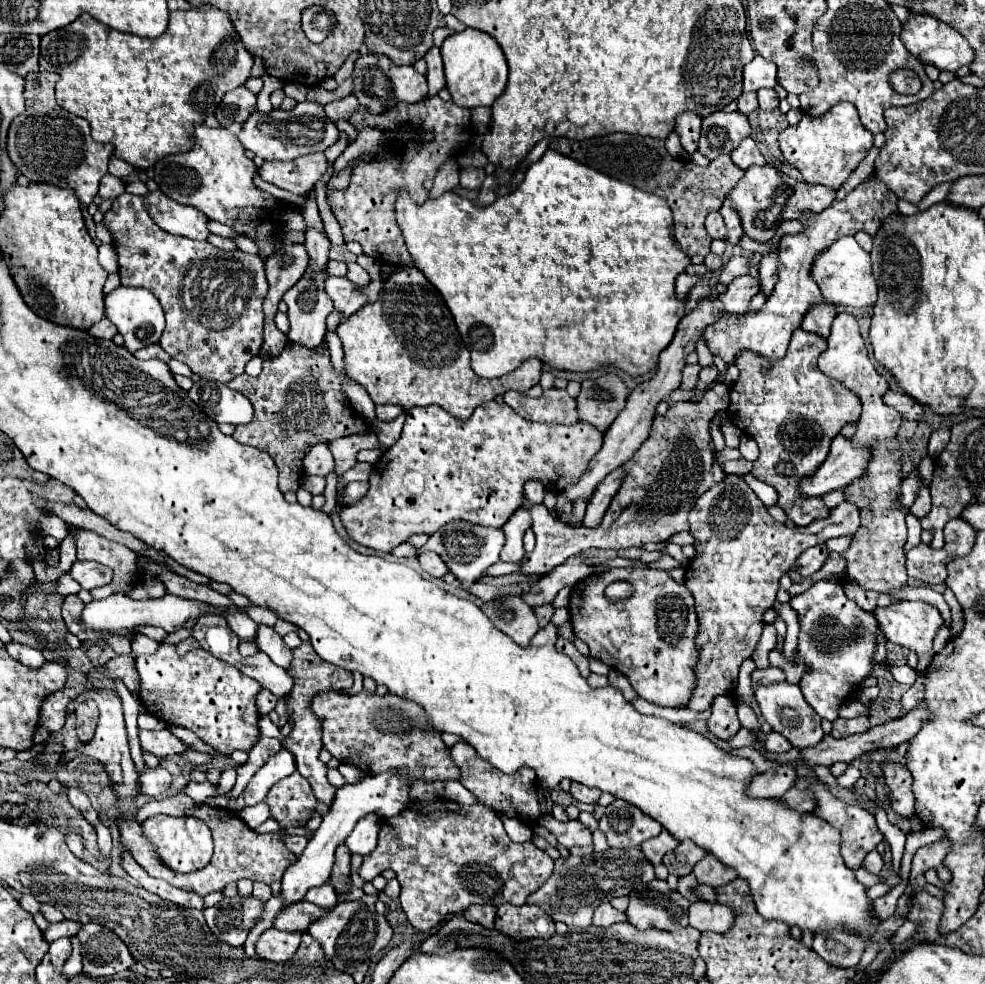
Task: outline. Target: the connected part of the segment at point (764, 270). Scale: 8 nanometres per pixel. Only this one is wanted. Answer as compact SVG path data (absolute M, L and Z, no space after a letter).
M778 252L764 256L760 262L760 278L762 278L762 288L766 296L770 296L772 286L778 282L776 274L778 274Z

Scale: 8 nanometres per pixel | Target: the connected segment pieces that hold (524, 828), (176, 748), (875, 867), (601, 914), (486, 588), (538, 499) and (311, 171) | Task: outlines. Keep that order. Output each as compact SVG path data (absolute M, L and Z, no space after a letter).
M500 814L500 820L504 820L504 828L506 828L508 836L514 842L526 842L526 840L532 838L532 828L528 824L524 824L522 820L516 820L516 818L510 818L510 816L502 816L502 814Z
M140 730L140 742L142 742L142 750L146 750L154 756L174 756L174 754L182 754L182 752L190 750L170 730L158 730L158 732Z
M872 850L872 852L864 858L864 862L862 862L862 868L866 868L866 870L872 872L872 874L879 874L882 867L883 859L876 850Z
M604 902L596 908L596 914L594 914L594 926L602 926L602 928L608 928L616 922L626 922L626 914L616 910L610 902Z
M472 584L470 588L468 588L468 594L472 594L472 596L476 596L476 598L480 598L482 602L488 602L488 600L494 600L496 596L498 596L498 588L496 586L490 586L490 584Z
M526 482L524 496L530 504L542 504L544 500L544 486L540 482Z
M316 152L288 162L280 162L280 160L264 162L258 174L262 180L272 182L278 188L304 196L314 188L314 184L320 180L326 168L328 168L328 162L324 152Z

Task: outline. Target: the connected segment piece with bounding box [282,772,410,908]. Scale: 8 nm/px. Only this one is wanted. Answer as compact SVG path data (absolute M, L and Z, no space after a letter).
M396 772L372 774L372 776L366 776L362 782L346 784L337 788L329 813L323 817L314 838L308 842L304 854L292 866L288 866L288 870L282 876L282 904L284 904L284 908L290 906L292 902L304 900L304 896L310 888L322 886L328 882L330 872L332 872L332 864L334 864L336 846L348 838L348 834L354 830L356 822L360 818L364 818L364 814L376 812L376 814L382 814L382 818L392 818L392 816L402 814L410 802L408 790L410 790L410 786L406 786L404 778L398 776Z

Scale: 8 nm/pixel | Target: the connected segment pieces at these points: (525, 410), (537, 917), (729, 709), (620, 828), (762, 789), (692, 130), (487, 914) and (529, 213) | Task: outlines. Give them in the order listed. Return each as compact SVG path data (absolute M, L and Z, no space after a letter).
M546 390L540 398L528 398L520 392L506 392L504 402L522 418L544 424L576 424L576 402L566 390Z
M498 906L496 914L496 930L516 938L516 940L530 940L530 938L552 938L554 922L544 914L544 910L536 906Z
M718 696L712 704L712 716L706 722L706 728L720 740L730 740L740 730L736 702L732 696Z
M616 798L610 806L606 806L600 830L604 830L612 848L628 848L658 836L662 824L644 814L640 808Z
M780 766L776 772L754 776L748 786L748 796L752 798L780 798L796 780L796 770L792 766Z
M680 114L676 118L676 132L680 136L682 147L688 154L692 154L696 150L696 146L698 146L700 124L702 124L702 118L694 116L694 114Z
M470 906L464 912L466 920L476 922L476 924L482 924L484 928L492 928L494 914L496 914L496 908L494 906Z
M546 150L546 154L526 170L524 182L512 194L498 198L494 204L486 208L478 208L474 206L474 202L460 198L454 192L446 192L438 200L430 198L426 204L418 206L416 202L412 202L412 198L408 198L408 194L400 192L396 200L396 220L398 226L402 228L408 252L412 254L416 268L424 272L424 276L440 290L442 298L446 300L454 316L456 328L464 340L464 346L472 354L472 370L480 378L498 378L510 374L528 358L538 358L552 368L570 370L570 372L592 372L606 364L624 370L630 376L644 376L656 370L658 354L670 344L678 322L686 314L686 300L680 300L676 296L674 282L678 274L686 270L690 258L680 250L678 244L674 244L672 212L668 202L664 202L664 198L656 194L648 194L640 188L634 188L632 184L624 184L620 180L608 178L606 174L600 174L588 168L586 164L580 164L554 150Z

